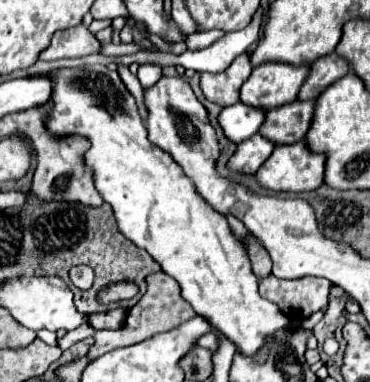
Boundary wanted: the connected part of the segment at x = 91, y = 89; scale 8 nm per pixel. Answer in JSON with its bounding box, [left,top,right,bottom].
[42,63,288,355]

